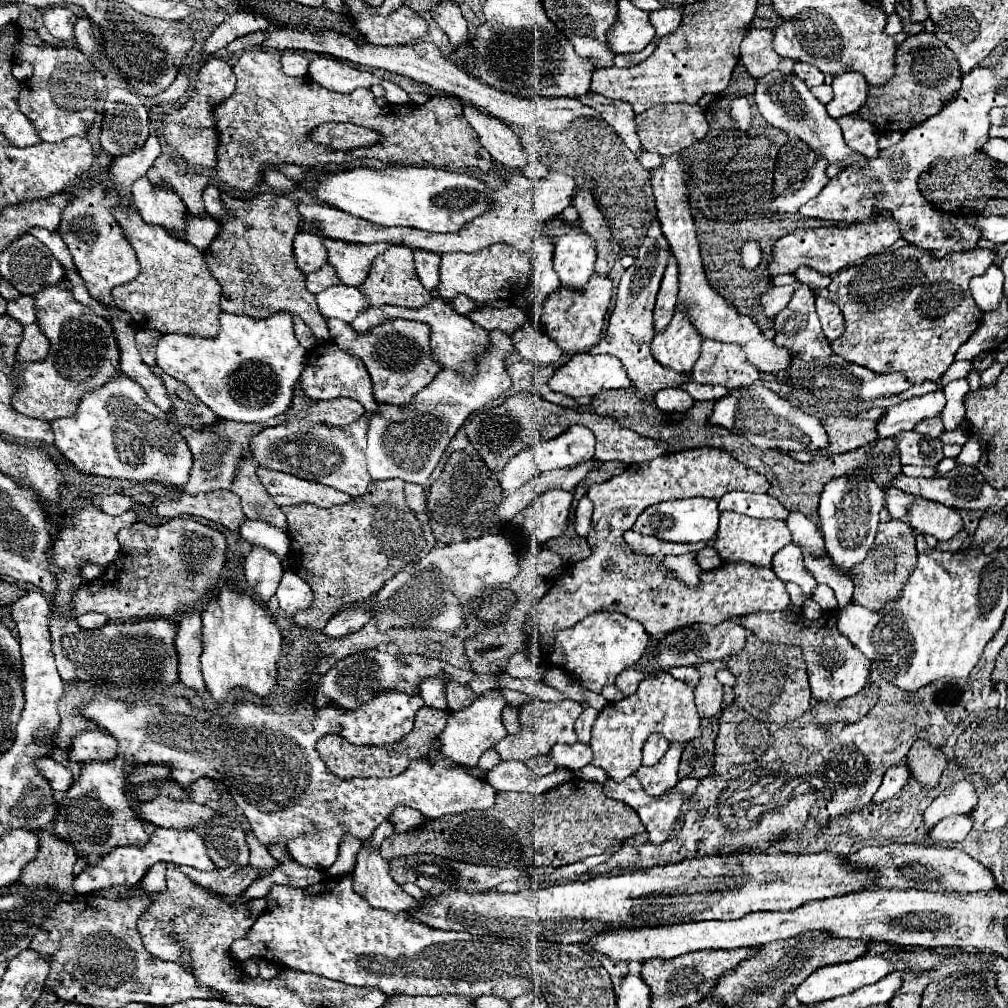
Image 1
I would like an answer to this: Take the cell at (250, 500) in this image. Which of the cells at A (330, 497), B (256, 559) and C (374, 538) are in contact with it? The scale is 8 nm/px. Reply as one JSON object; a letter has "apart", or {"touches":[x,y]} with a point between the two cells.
{"A":{"touches":[265,488]},"B":"apart","C":{"touches":[285,518]}}

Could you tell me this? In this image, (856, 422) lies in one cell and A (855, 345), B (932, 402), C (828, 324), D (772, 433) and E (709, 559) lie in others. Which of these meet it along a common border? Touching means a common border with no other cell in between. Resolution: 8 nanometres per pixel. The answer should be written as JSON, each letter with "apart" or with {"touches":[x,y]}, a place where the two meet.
{"A":"apart","B":{"touches":[877,423]},"C":"apart","D":{"touches":[826,435]},"E":"apart"}

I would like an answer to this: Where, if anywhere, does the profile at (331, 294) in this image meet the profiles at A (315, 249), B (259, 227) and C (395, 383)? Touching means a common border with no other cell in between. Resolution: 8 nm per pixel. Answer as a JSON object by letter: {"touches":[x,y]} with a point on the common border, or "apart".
{"A":"apart","B":{"touches":[317,308]},"C":{"touches":[340,319]}}

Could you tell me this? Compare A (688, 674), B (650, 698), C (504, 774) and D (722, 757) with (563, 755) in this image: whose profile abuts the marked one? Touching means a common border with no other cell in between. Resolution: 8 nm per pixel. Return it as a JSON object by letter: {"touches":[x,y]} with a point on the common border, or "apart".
{"A":"apart","B":{"touches":[592,751]},"C":{"touches":[565,768]},"D":"apart"}

